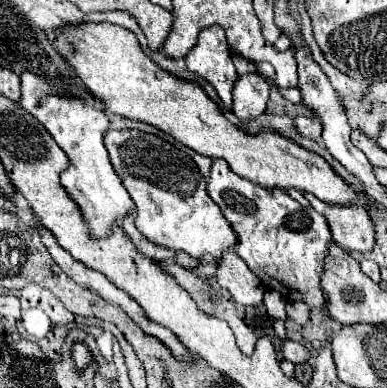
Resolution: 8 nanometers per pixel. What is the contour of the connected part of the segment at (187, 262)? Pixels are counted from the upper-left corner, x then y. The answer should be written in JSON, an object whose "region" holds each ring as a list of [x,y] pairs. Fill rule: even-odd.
{"region":[[[177,253],[177,255],[175,255],[175,263],[177,263],[179,267],[183,267],[183,269],[189,269],[189,271],[193,271],[193,269],[199,267],[199,261],[197,261],[195,257],[187,255],[187,253]]]}

